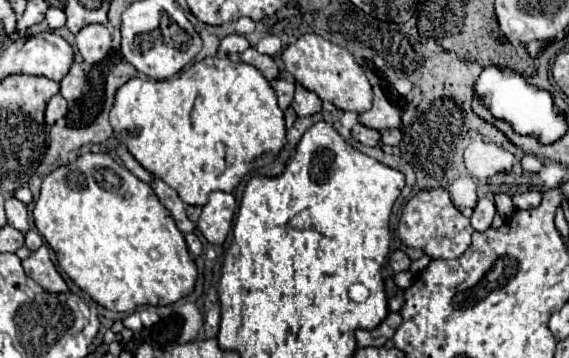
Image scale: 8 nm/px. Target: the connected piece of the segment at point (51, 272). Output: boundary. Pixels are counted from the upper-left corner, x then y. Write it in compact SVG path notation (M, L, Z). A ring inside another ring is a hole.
M42 244L26 260L22 260L22 266L24 266L26 274L34 282L38 282L44 290L50 290L50 292L68 292L66 282L62 280L62 276L58 274L56 266L50 260L46 244Z

